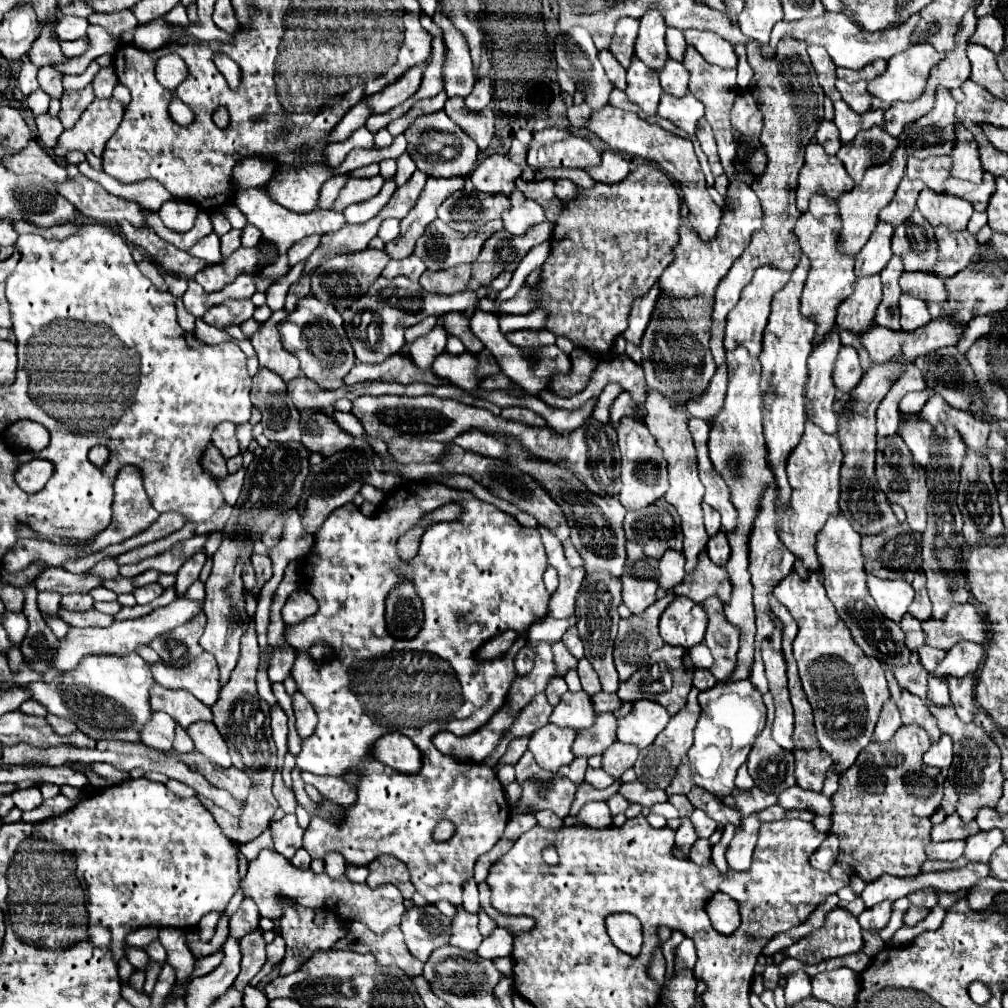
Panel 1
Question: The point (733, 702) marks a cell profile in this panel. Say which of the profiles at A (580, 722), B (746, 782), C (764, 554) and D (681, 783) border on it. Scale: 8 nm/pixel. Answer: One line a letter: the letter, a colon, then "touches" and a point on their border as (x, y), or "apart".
A: apart
B: touches (736, 775)
C: touches (755, 686)
D: touches (690, 769)

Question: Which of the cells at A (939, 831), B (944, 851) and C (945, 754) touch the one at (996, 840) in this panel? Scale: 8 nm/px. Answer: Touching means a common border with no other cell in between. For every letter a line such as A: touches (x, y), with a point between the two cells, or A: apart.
A: touches (972, 835)
B: touches (964, 848)
C: apart

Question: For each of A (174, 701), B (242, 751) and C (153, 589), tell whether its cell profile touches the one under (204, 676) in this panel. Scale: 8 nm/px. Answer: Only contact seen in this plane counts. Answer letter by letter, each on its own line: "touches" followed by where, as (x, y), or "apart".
A: touches (183, 689)
B: touches (217, 698)
C: apart

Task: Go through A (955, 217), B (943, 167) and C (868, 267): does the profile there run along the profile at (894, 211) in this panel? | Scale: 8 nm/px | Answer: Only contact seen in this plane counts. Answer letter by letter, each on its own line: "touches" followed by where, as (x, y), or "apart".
A: touches (918, 197)
B: touches (917, 179)
C: touches (887, 223)

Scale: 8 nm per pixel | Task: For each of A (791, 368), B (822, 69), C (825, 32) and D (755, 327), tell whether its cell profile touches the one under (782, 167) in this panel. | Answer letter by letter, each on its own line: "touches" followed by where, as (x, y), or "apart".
A: touches (797, 264)
B: touches (815, 71)
C: touches (777, 44)
D: touches (740, 295)

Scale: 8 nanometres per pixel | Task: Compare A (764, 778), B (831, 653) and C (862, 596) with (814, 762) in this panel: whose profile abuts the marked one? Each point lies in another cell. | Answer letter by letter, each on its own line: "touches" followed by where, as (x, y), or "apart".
A: touches (794, 768)
B: touches (827, 753)
C: apart

